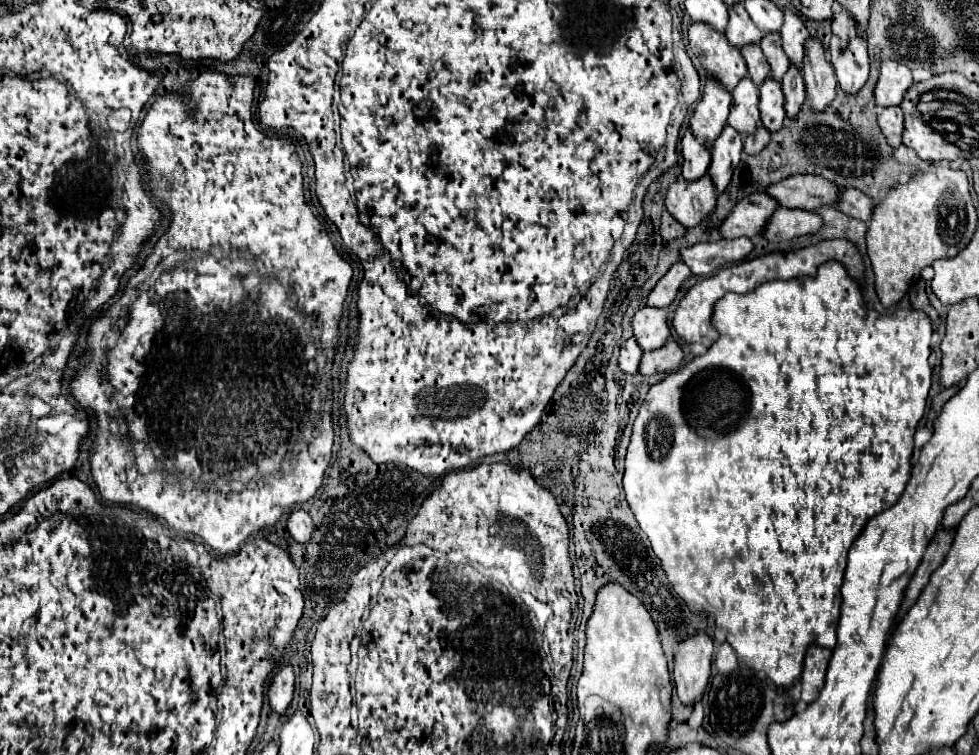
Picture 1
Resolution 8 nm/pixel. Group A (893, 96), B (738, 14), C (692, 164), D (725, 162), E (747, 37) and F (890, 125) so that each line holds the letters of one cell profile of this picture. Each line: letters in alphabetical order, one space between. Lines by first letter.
A
B E
C
D
F

